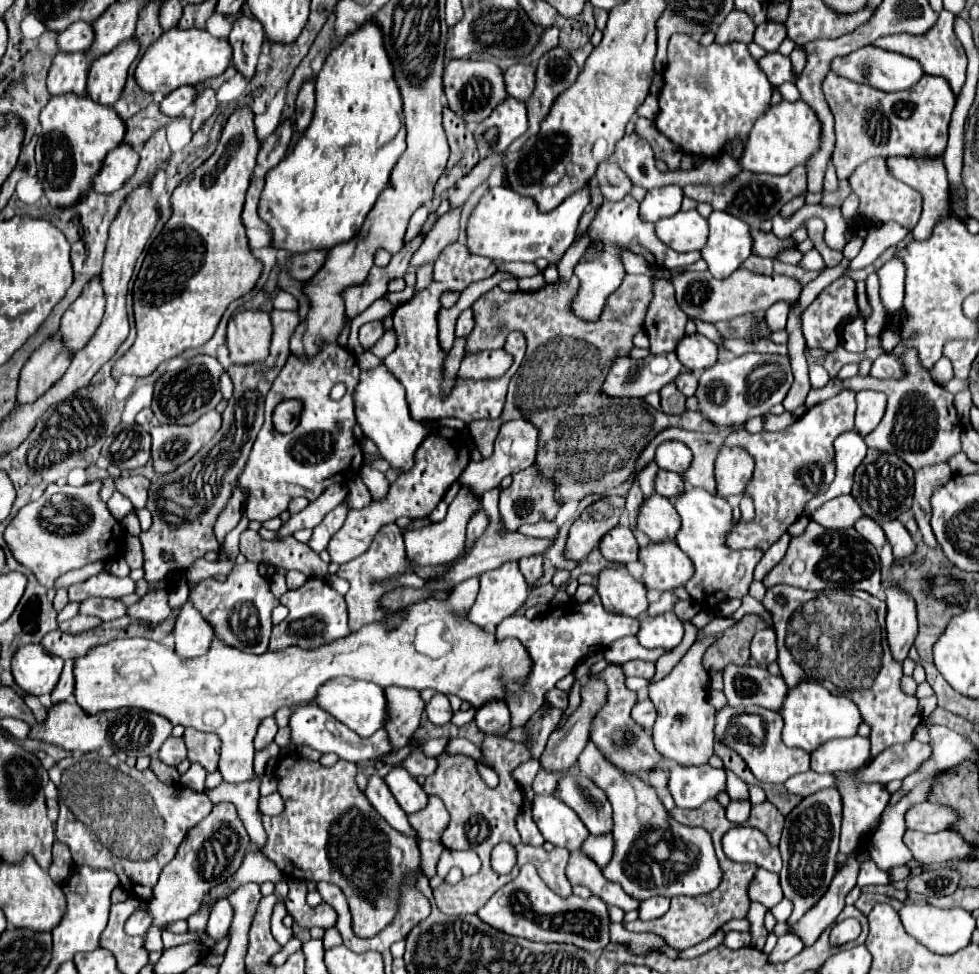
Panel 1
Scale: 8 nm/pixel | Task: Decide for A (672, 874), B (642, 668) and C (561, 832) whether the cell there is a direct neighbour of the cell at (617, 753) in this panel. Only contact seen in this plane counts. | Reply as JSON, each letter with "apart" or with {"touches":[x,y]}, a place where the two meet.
{"A":{"touches":[611,762]},"B":{"touches":[623,671]},"C":"apart"}

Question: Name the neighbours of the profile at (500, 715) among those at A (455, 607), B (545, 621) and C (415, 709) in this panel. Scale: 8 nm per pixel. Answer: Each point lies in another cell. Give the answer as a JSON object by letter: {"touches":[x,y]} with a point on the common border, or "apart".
{"A":{"touches":[488,701]},"B":{"touches":[508,712]},"C":"apart"}

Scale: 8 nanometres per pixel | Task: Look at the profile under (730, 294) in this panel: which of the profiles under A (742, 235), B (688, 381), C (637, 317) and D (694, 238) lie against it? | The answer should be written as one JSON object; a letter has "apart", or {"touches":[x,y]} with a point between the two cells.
{"A":{"touches":[723,278]},"B":"apart","C":"apart","D":"apart"}

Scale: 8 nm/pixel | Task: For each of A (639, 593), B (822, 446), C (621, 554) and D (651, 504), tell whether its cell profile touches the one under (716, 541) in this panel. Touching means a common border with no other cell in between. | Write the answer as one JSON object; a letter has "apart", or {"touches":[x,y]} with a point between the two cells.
{"A":"apart","B":{"touches":[738,549]},"C":"apart","D":{"touches":[679,517]}}

